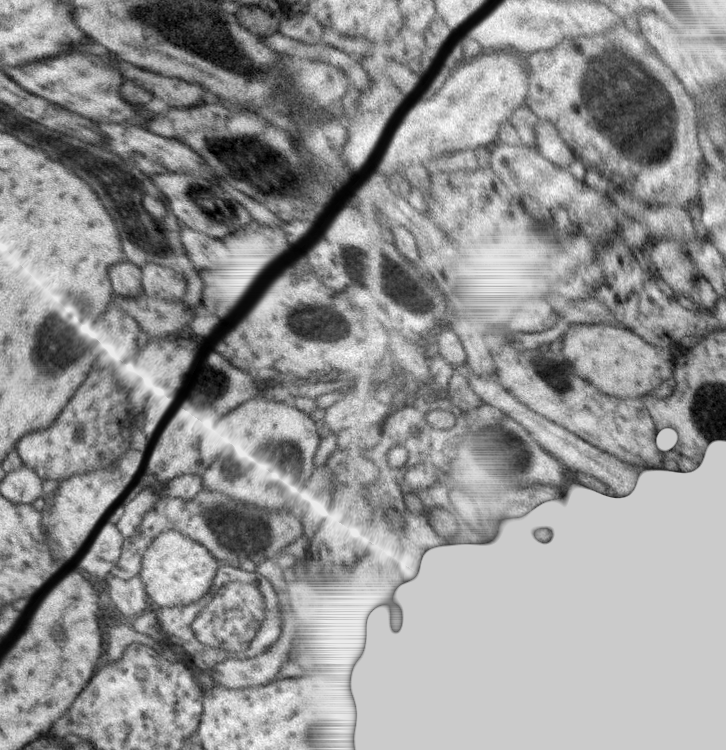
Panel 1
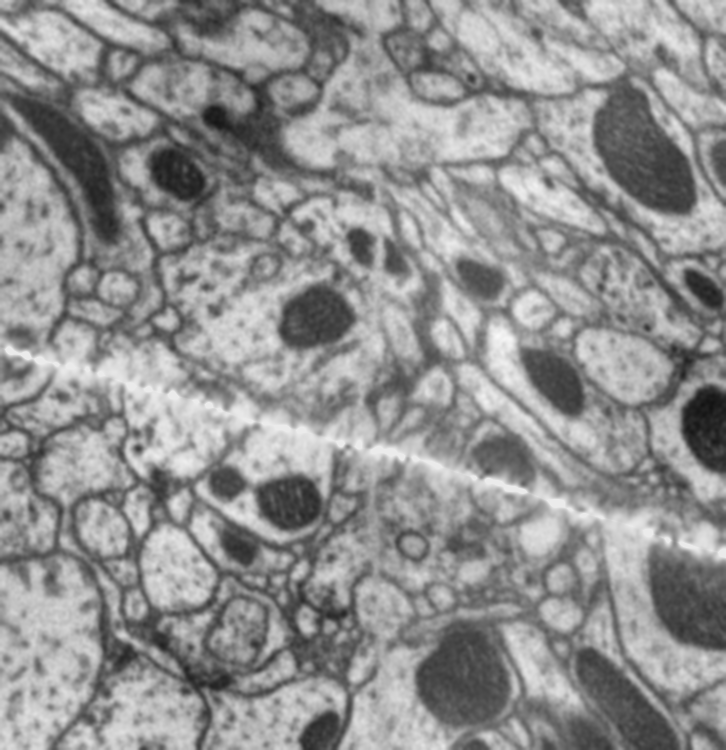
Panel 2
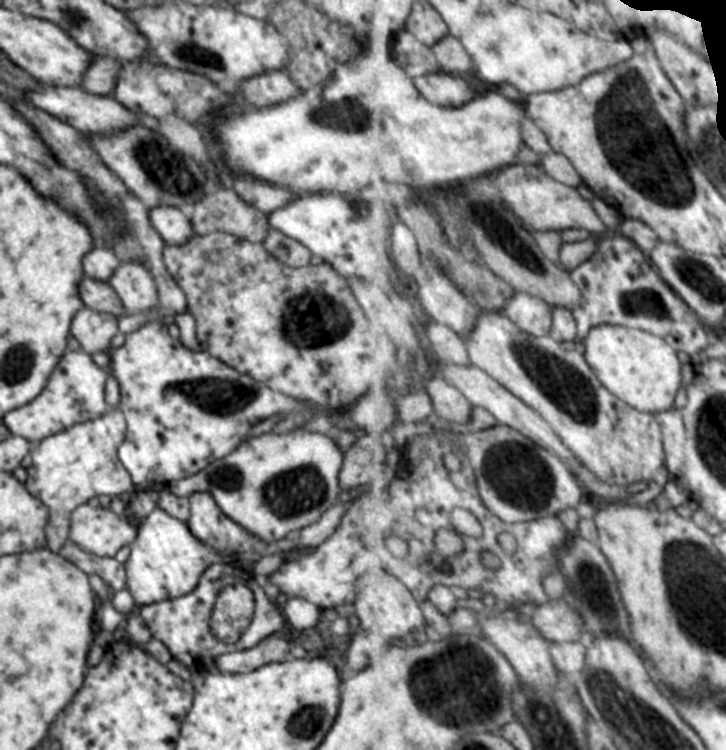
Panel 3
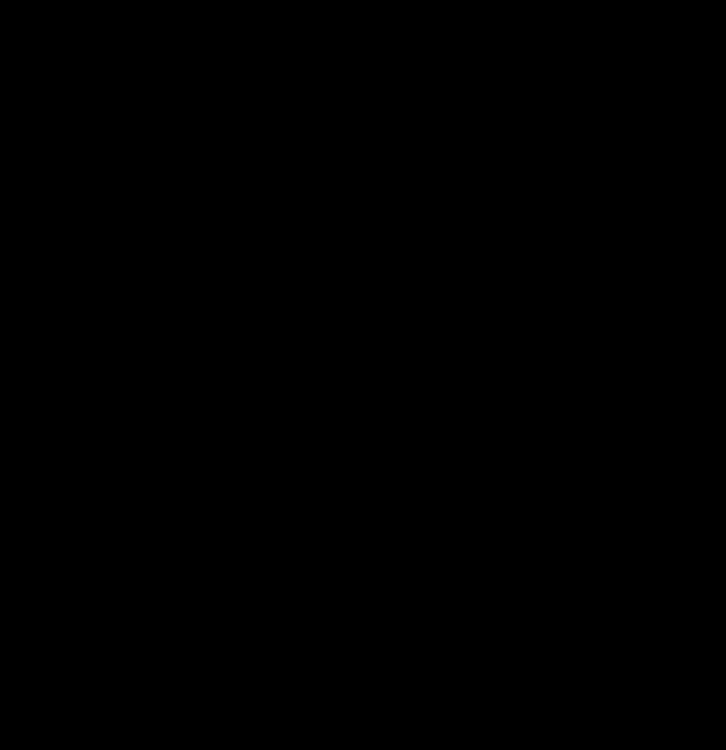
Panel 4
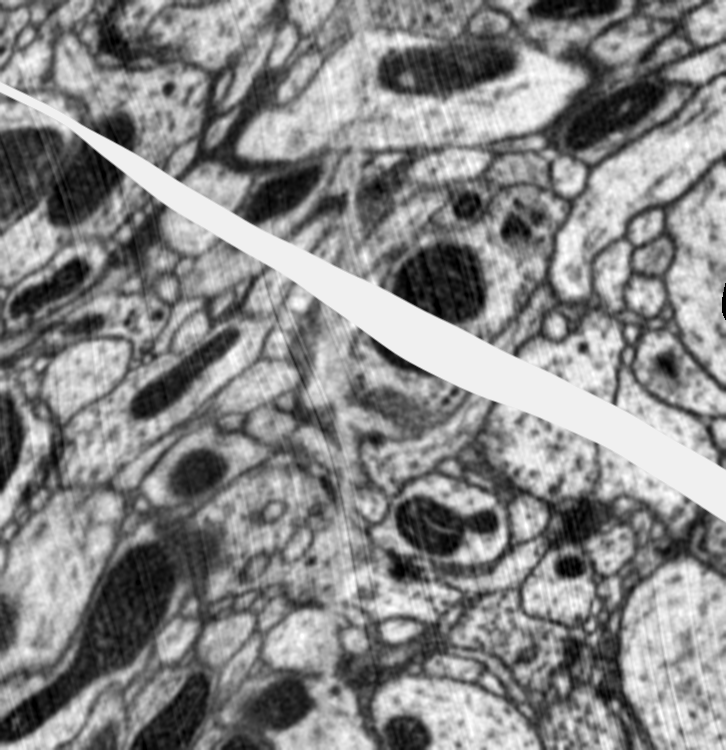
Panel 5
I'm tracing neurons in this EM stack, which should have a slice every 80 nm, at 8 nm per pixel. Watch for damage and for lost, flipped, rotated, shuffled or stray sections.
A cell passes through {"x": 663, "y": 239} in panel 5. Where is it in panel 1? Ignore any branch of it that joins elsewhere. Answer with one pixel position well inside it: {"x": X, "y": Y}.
{"x": 155, "y": 317}

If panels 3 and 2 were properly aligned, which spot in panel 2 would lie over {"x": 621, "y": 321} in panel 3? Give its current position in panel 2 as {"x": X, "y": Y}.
{"x": 619, "y": 320}

